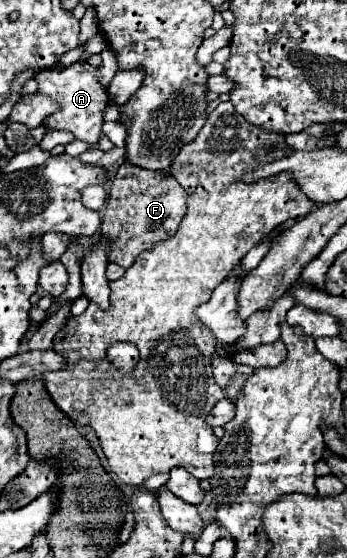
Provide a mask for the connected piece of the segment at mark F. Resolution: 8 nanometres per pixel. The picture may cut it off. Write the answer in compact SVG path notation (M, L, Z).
M123 163L113 179L105 219L99 229L99 235L111 239L109 261L121 265L123 269L131 267L131 263L135 263L143 251L149 251L155 243L175 235L185 213L187 193L175 177L163 171L149 171Z

